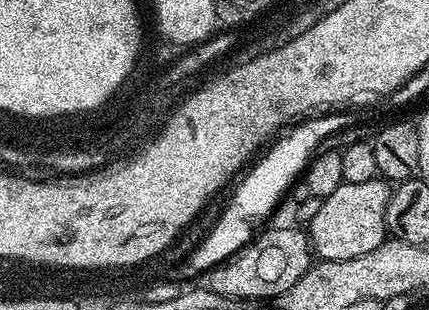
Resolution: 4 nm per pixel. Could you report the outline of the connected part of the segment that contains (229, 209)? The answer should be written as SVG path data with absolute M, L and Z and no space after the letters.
M334 113L332 115L318 115L314 118L304 120L296 126L289 139L261 163L254 173L250 174L247 180L236 184L229 203L222 211L215 225L209 233L200 240L196 248L189 254L187 265L195 271L208 272L226 259L240 251L246 243L254 238L253 229L262 221L263 217L269 216L276 210L277 205L286 196L305 168L309 166L310 159L316 155L316 147L324 138L331 138L337 132L343 132L346 128L354 126L355 120L349 113Z

